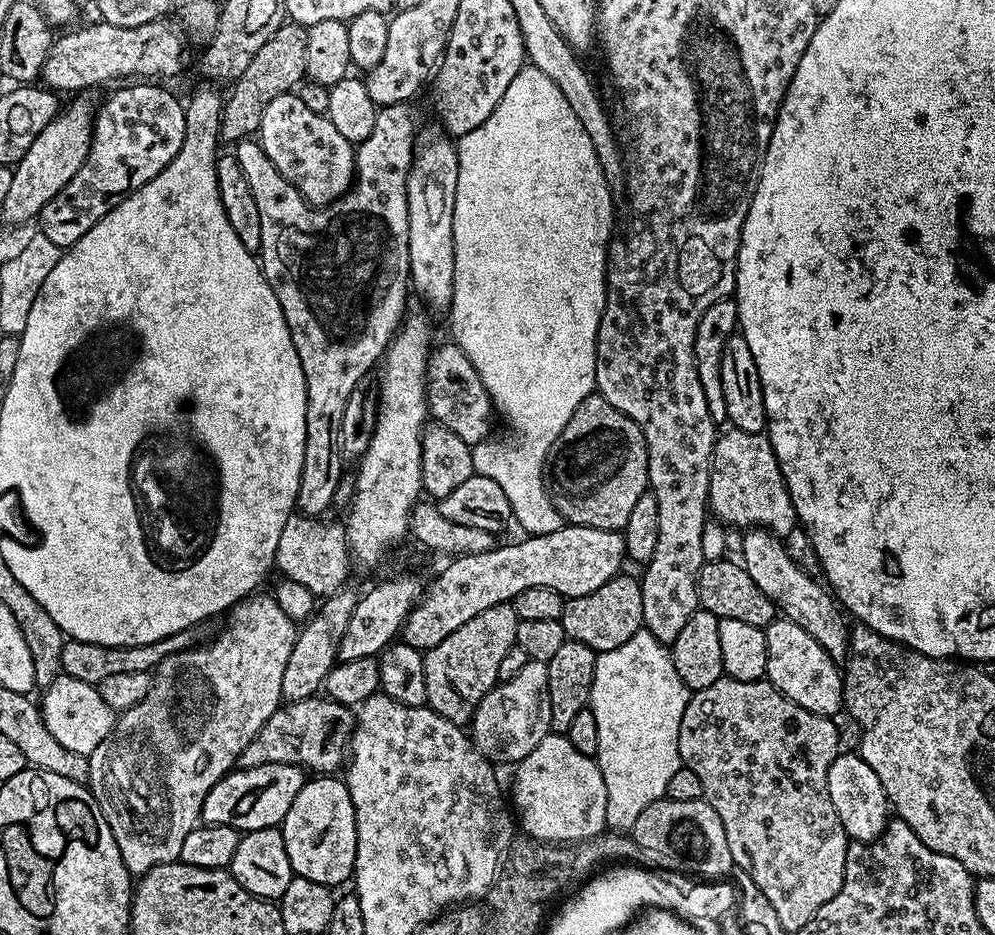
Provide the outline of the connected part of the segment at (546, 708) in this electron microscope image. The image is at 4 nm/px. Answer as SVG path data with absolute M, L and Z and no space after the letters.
M529 659L518 674L509 680L501 680L492 687L490 691L476 705L472 719L470 721L470 736L480 753L488 760L498 762L498 760L512 760L519 762L542 742L552 732L550 722L550 694L548 693L548 665L542 661Z

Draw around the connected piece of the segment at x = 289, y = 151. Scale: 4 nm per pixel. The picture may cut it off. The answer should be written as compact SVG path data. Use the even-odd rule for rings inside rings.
M287 92L274 98L274 102L266 106L262 114L258 142L270 158L270 162L274 162L278 174L282 174L282 178L286 178L293 184L309 204L317 206L333 204L335 200L348 193L348 189L352 187L352 181L356 178L354 145L346 138L342 138L338 130L334 130L334 122L330 122L327 115L314 114L314 110L310 110L310 106L306 106L306 102L302 102L298 94Z

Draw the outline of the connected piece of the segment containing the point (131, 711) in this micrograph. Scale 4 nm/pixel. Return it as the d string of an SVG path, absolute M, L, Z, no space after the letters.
M253 594L245 596L243 600L233 604L227 613L228 621L224 624L224 629L213 638L212 644L197 643L191 648L183 648L180 652L171 652L169 656L165 656L159 664L155 665L154 675L152 676L152 685L146 694L146 698L142 698L142 702L135 704L133 708L128 708L125 712L119 713L118 719L113 727L111 736L101 742L98 750L94 750L92 755L88 757L88 778L93 796L97 796L102 790L104 782L110 782L110 764L150 764L148 756L158 756L156 762L164 764L164 774L166 780L170 784L170 796L172 796L172 804L174 808L180 808L182 816L190 816L188 820L192 820L199 825L201 823L200 811L202 810L202 802L206 798L206 794L210 794L210 790L223 776L236 768L236 759L242 754L242 750L246 750L246 746L250 746L250 742L258 734L258 730L262 730L262 726L266 726L266 722L276 709L281 707L282 697L282 674L286 671L286 661L290 659L290 650L294 650L294 642L298 631L297 621L291 620L287 616L285 610L279 606L276 598L272 594L260 596L261 594Z

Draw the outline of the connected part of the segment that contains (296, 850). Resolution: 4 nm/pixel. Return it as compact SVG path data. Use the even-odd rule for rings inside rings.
M320 774L309 779L298 790L290 814L286 814L282 831L286 854L293 873L311 882L335 886L353 875L356 858L356 824L354 803L343 779L332 774Z

